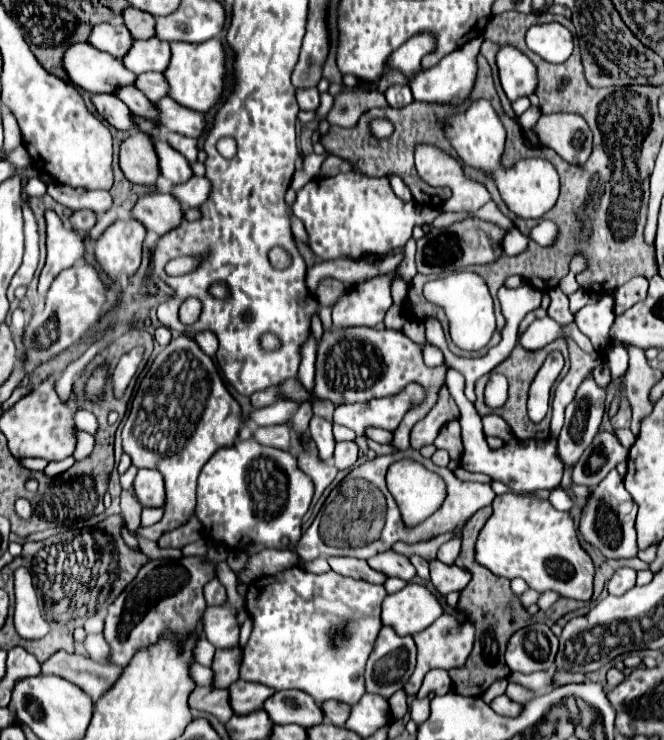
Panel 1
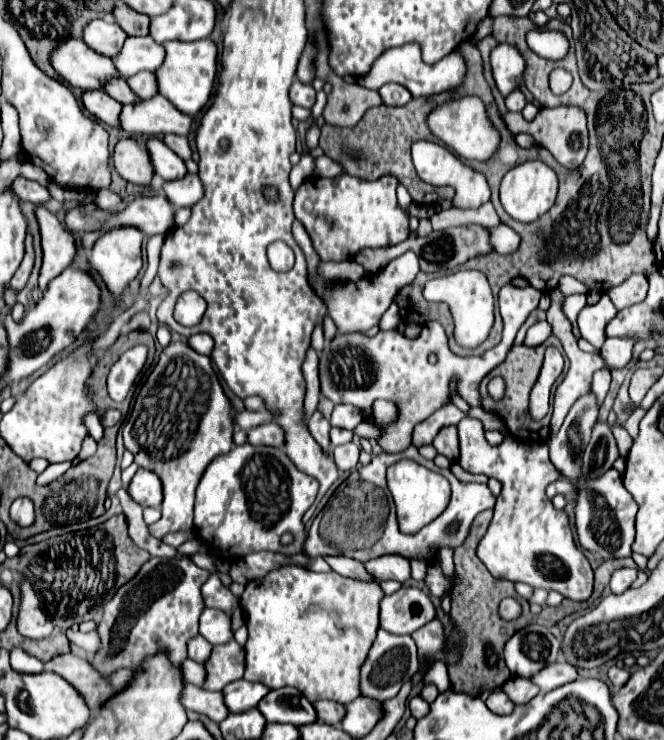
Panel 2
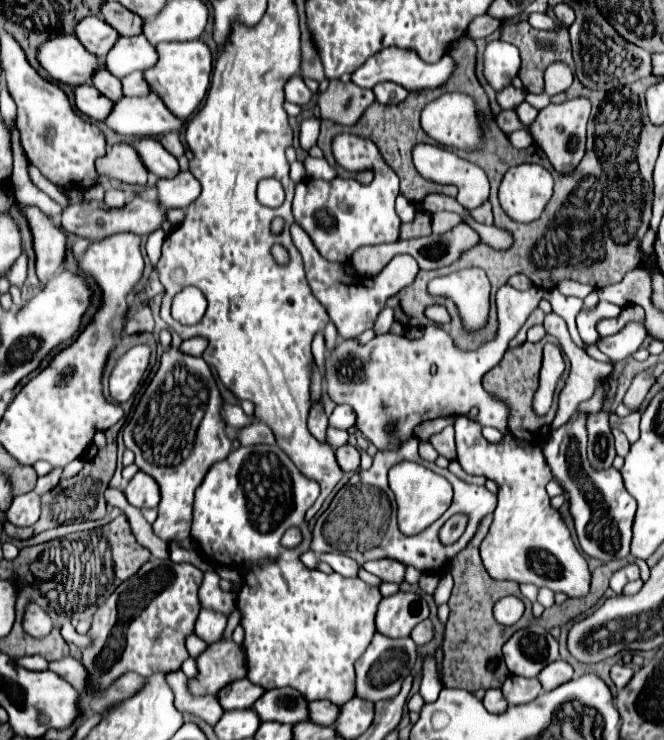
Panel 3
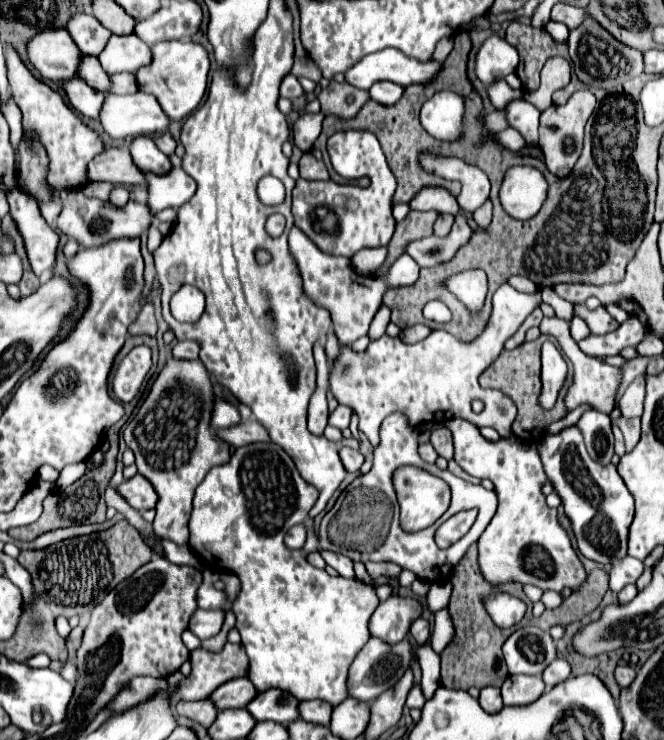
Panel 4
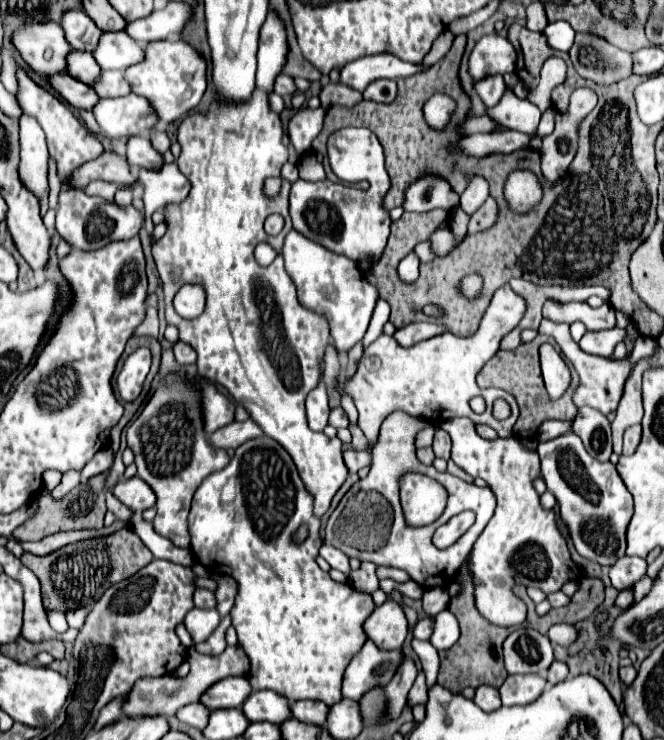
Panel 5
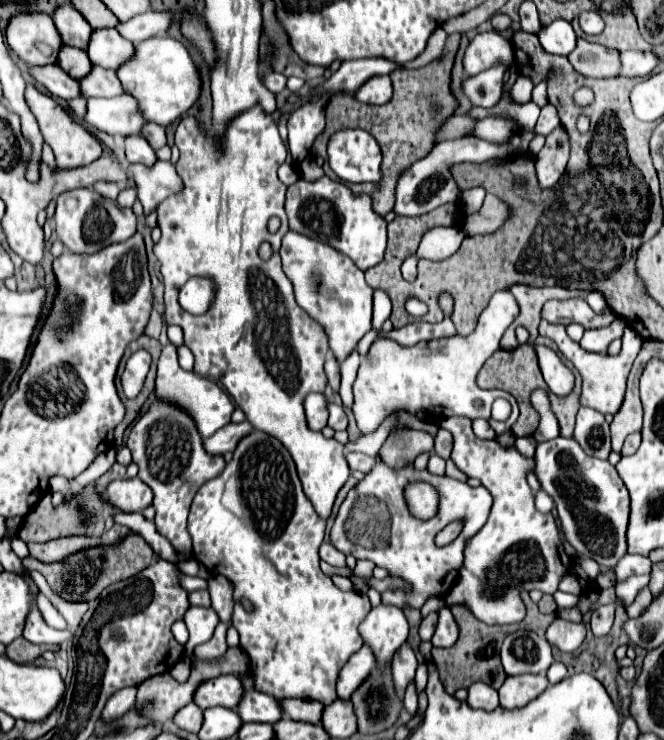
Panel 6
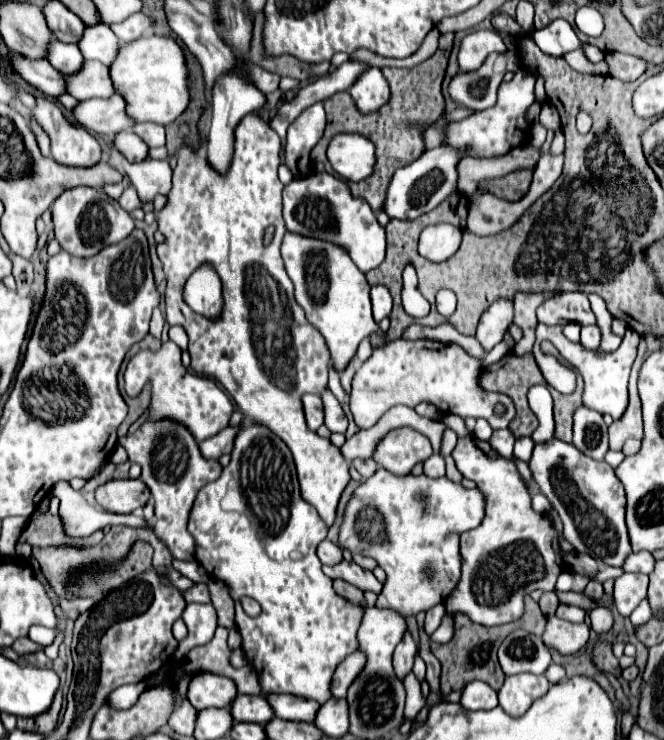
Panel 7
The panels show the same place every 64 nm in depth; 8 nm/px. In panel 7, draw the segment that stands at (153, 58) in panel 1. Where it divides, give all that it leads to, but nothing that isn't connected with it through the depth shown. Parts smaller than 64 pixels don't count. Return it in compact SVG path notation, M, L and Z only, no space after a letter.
M100 24L100 26L88 26L78 46L84 60L98 60L106 66L112 66L124 42L118 40L118 36L112 32L110 26Z

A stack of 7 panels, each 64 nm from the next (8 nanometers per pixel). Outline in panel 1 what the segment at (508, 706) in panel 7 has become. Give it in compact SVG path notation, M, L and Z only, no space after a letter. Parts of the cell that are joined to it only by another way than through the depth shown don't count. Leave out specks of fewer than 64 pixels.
M508 684L508 688L506 688L506 696L510 698L510 700L514 700L514 702L520 702L520 704L526 704L534 694L532 694L532 690L528 690L528 688L524 688L524 686L518 686L518 684Z

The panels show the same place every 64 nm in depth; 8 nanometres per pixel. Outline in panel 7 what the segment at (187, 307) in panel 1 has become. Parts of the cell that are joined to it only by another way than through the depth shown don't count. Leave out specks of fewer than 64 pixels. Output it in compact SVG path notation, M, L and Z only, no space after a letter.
M212 266L196 270L184 286L184 302L208 318L216 318L222 310L222 284Z

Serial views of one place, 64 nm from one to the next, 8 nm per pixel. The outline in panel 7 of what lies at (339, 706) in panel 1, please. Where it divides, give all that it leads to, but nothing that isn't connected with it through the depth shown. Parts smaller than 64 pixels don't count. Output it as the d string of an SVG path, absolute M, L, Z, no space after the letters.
M268 696L272 708L276 708L276 716L282 720L294 722L314 722L320 704L314 700L304 700L298 696Z

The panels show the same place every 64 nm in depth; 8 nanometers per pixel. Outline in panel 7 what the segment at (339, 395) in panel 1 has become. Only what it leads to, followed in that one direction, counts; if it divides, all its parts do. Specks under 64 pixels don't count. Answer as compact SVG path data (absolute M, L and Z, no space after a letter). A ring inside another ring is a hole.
M498 298L490 304L478 323L475 338L486 352L490 352L498 342L502 342L504 332L512 324L514 302L508 298ZM392 340L384 342L382 346L372 350L372 356L356 370L356 376L352 380L352 392L350 392L350 410L354 416L354 422L358 428L366 430L372 428L384 412L388 412L396 404L406 404L410 408L416 408L420 402L430 402L438 408L440 414L458 414L462 418L486 418L494 430L508 428L508 424L516 416L516 408L510 396L500 394L500 392L488 392L478 386L478 374L482 370L482 360L470 356L460 344L442 344L442 342L432 342L432 340ZM502 402L506 404L506 416L496 416L494 406Z

